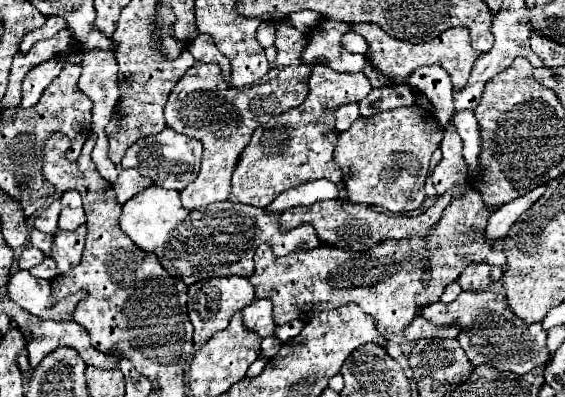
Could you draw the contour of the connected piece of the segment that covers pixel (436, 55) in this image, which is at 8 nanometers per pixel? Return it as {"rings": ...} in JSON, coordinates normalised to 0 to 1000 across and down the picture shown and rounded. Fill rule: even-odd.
{"rings":[[[618,60],[625,81],[632,81],[635,91],[646,96],[646,106],[653,111],[653,131],[646,131],[646,146],[650,156],[671,176],[674,186],[681,186],[692,207],[699,212],[717,212],[717,202],[745,166],[759,166],[759,161],[770,161],[770,166],[781,166],[788,171],[788,181],[795,181],[798,202],[802,202],[802,222],[805,232],[812,232],[823,212],[827,212],[827,196],[830,196],[830,181],[837,171],[837,151],[844,151],[848,131],[830,111],[830,76],[827,71],[795,71],[788,76],[781,91],[766,96],[763,106],[752,106],[752,111],[727,111],[727,106],[713,106],[713,101],[703,101],[703,96],[692,96],[688,86],[681,86],[674,76],[674,65],[667,60]]]}

